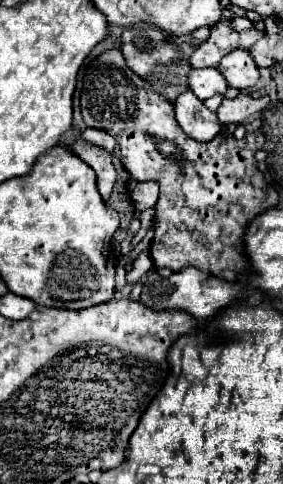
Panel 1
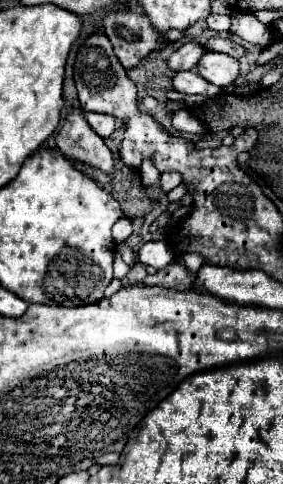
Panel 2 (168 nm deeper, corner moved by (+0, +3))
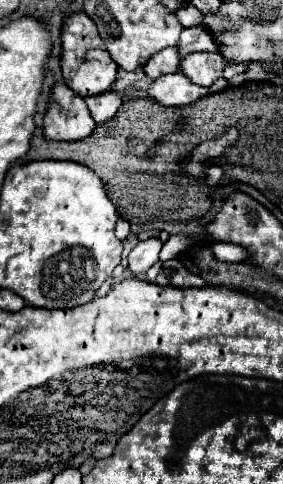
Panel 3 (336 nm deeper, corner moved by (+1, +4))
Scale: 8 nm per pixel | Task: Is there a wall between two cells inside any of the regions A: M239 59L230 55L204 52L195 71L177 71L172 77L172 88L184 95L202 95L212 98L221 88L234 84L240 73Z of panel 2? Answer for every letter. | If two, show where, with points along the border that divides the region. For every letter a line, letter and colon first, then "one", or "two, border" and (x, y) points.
A: two, border (194, 71), (208, 80), (221, 87)

